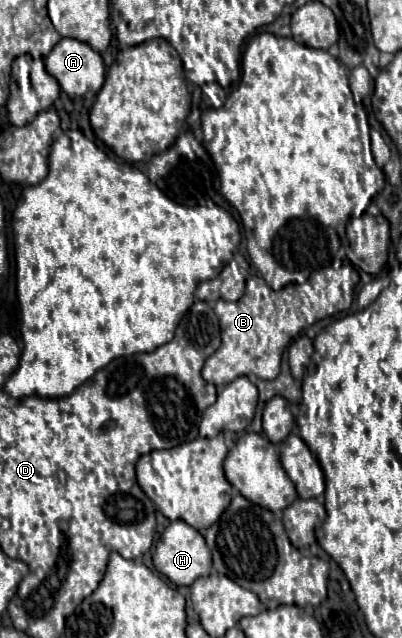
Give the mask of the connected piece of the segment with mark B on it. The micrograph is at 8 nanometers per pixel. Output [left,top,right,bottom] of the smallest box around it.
[203,264,359,386]

